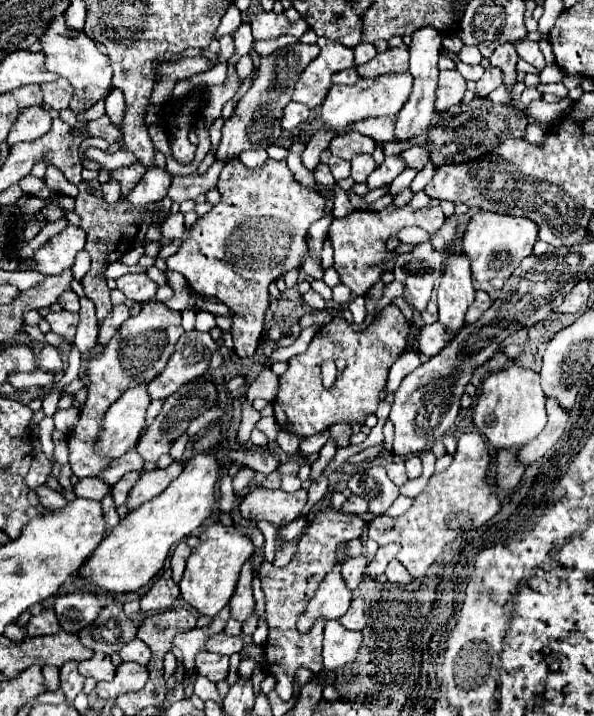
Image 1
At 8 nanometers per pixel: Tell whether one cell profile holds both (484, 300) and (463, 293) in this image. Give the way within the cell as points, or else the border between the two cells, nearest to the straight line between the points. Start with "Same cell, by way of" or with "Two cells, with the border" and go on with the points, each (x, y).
Two cells, with the border (465, 325), (466, 314), (468, 313), (468, 310), (470, 309), (472, 302), (474, 302), (475, 300), (475, 295), (477, 291)

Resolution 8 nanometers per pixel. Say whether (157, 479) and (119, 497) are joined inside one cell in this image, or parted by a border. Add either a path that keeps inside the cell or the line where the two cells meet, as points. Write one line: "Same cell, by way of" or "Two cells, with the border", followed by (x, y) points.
Two cells, with the border (126, 503), (129, 493), (132, 491), (134, 484), (136, 484), (136, 482), (138, 482), (138, 480), (140, 479), (141, 474)

